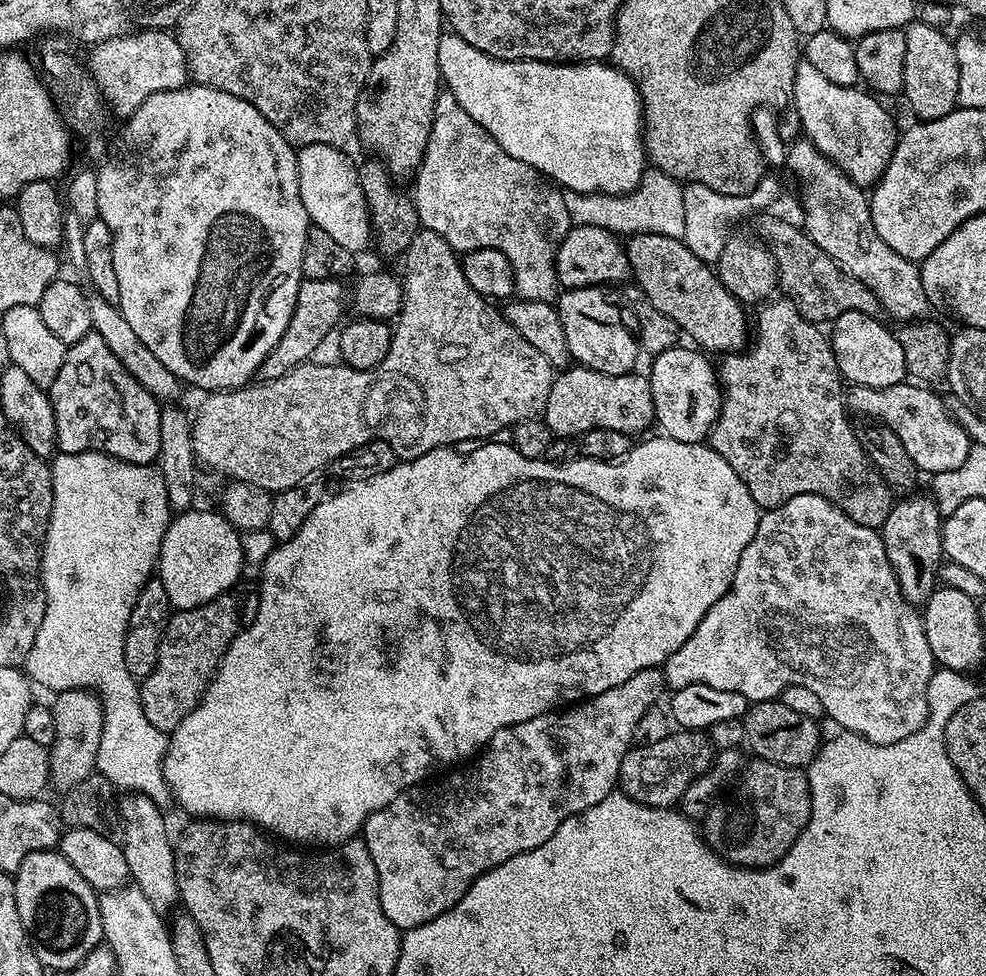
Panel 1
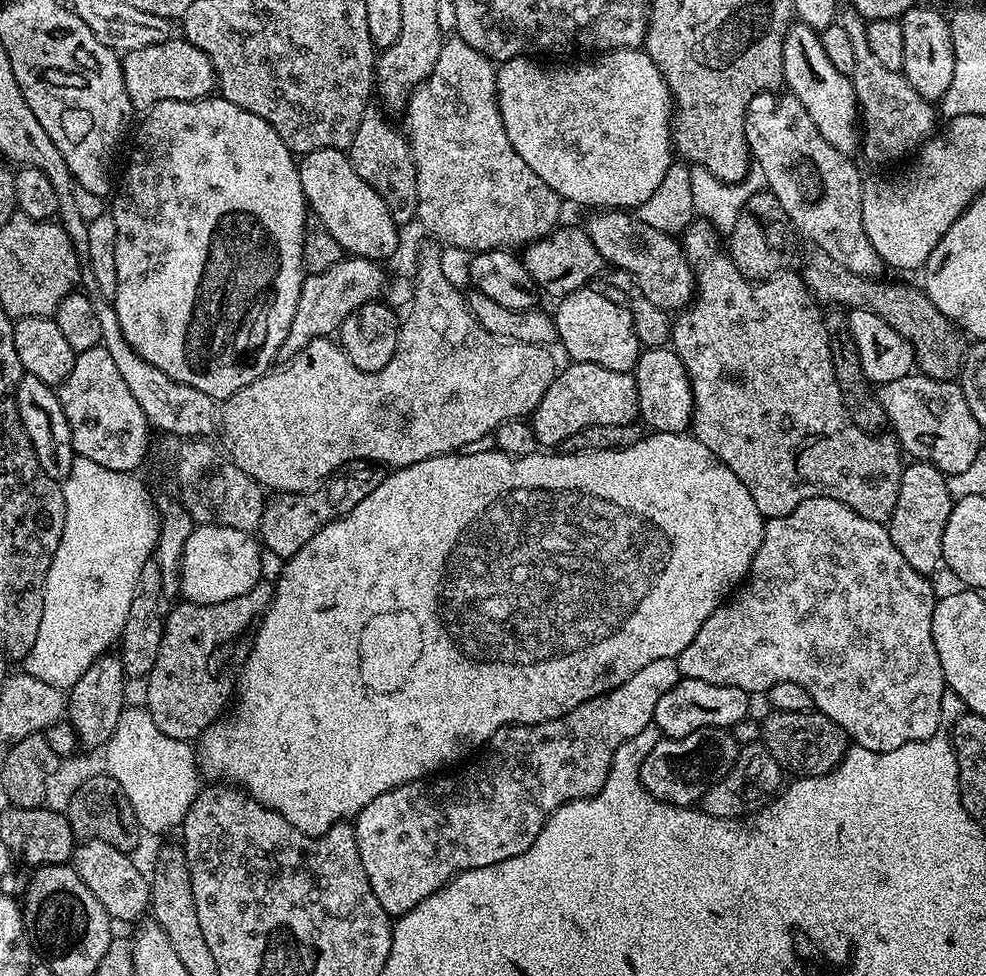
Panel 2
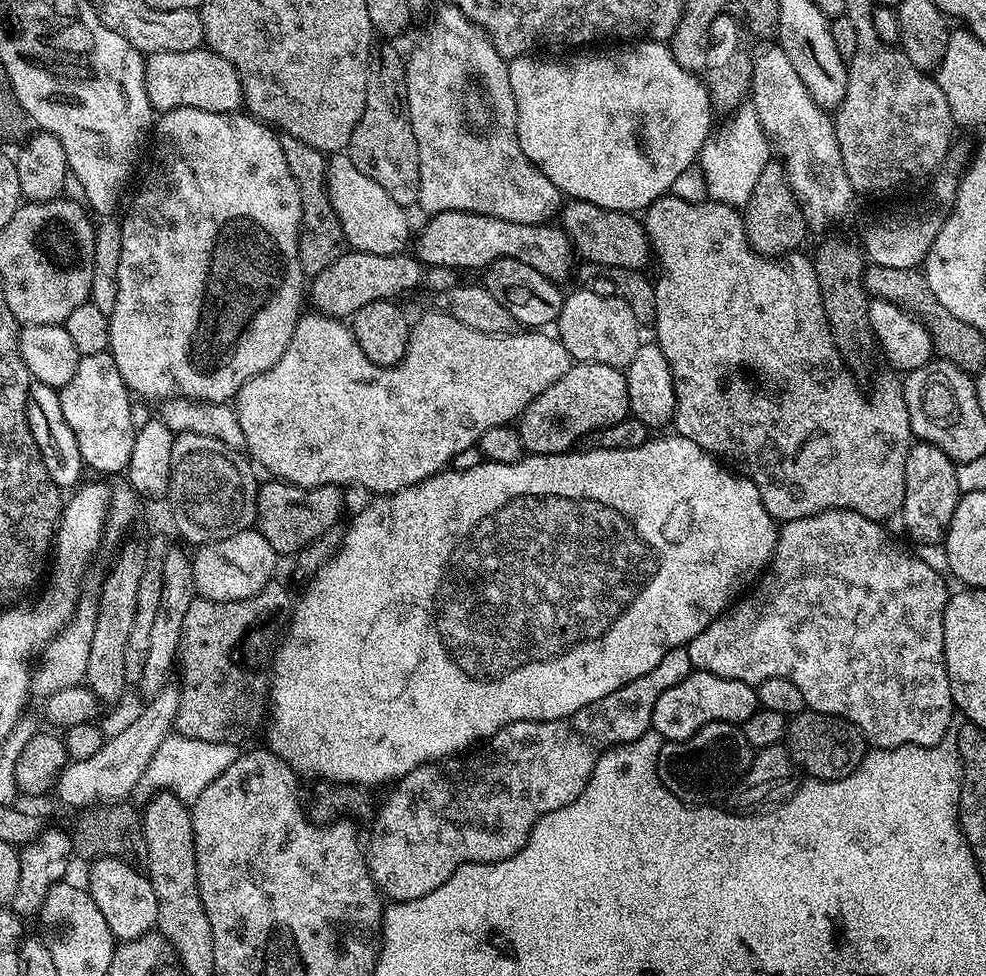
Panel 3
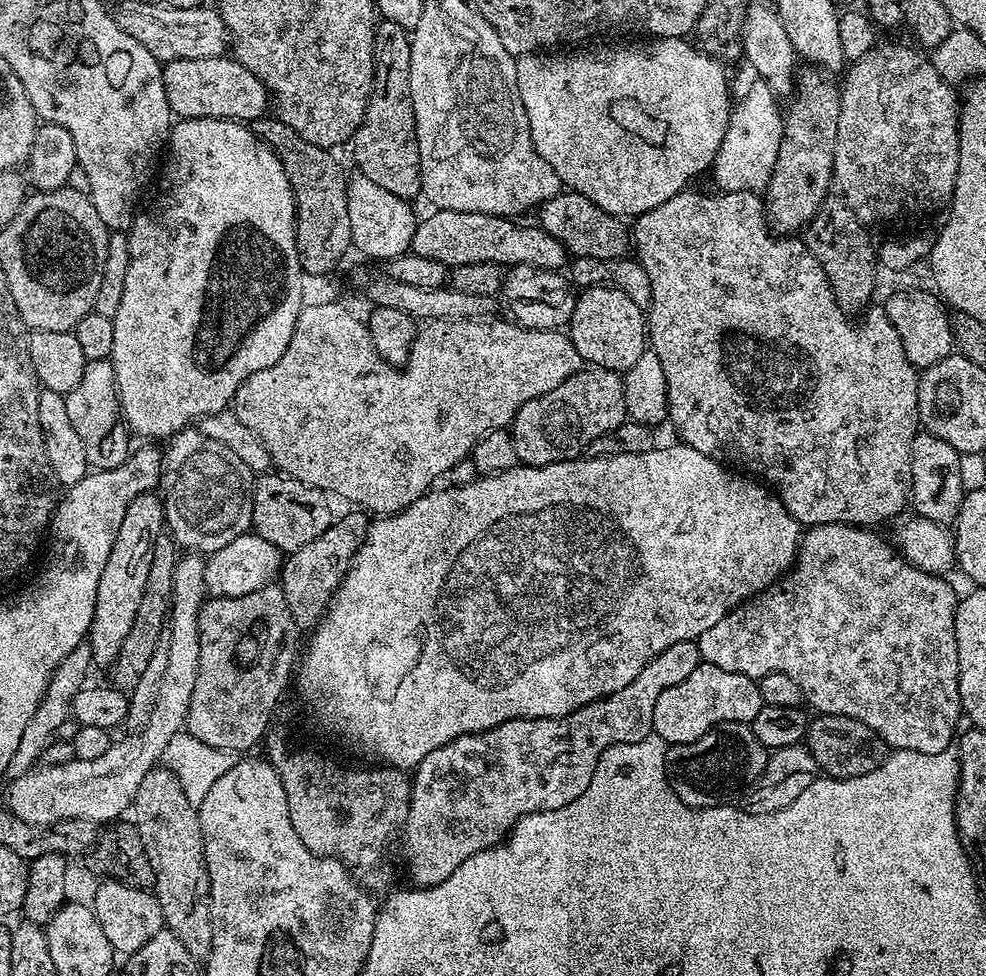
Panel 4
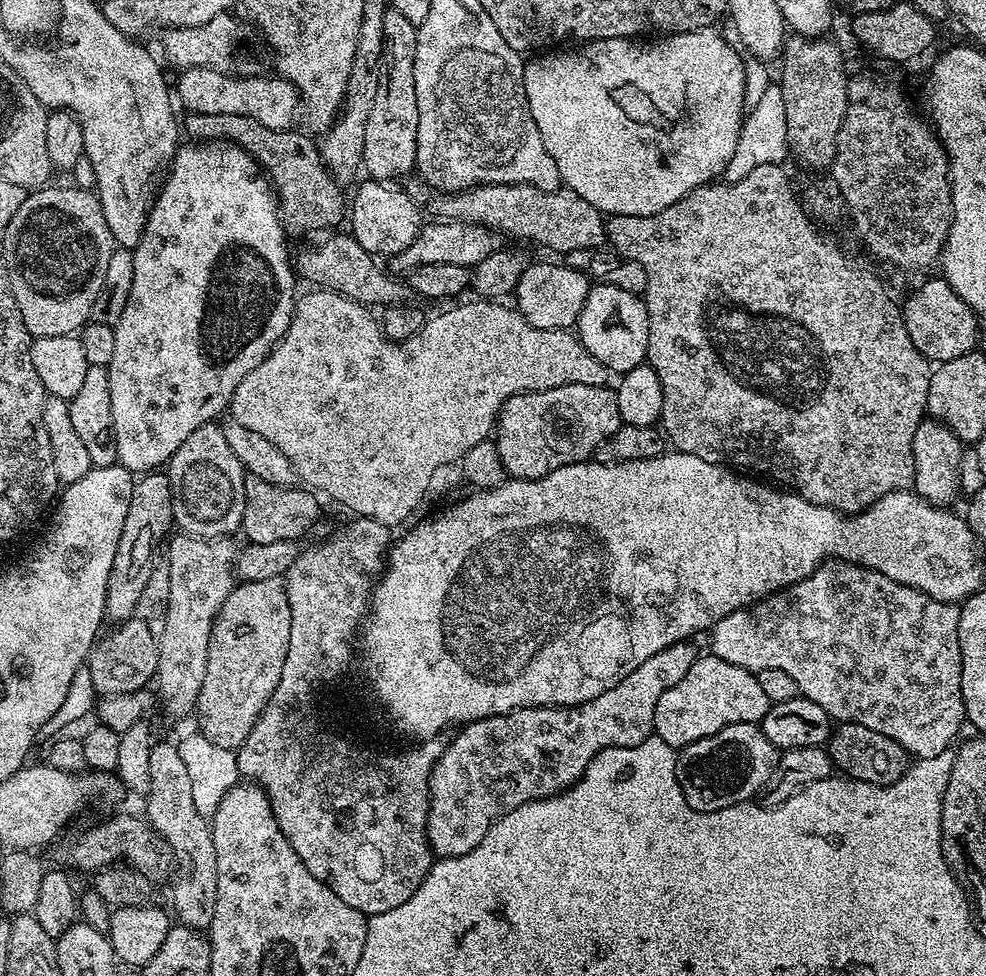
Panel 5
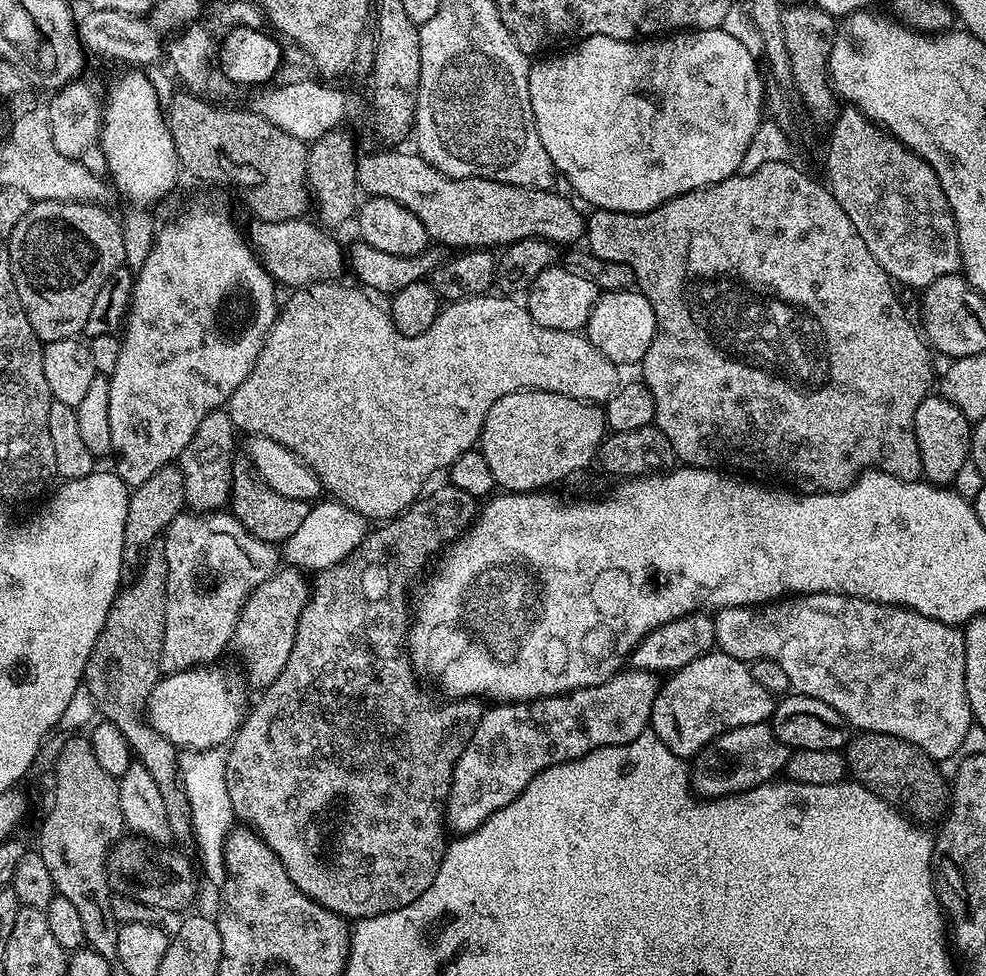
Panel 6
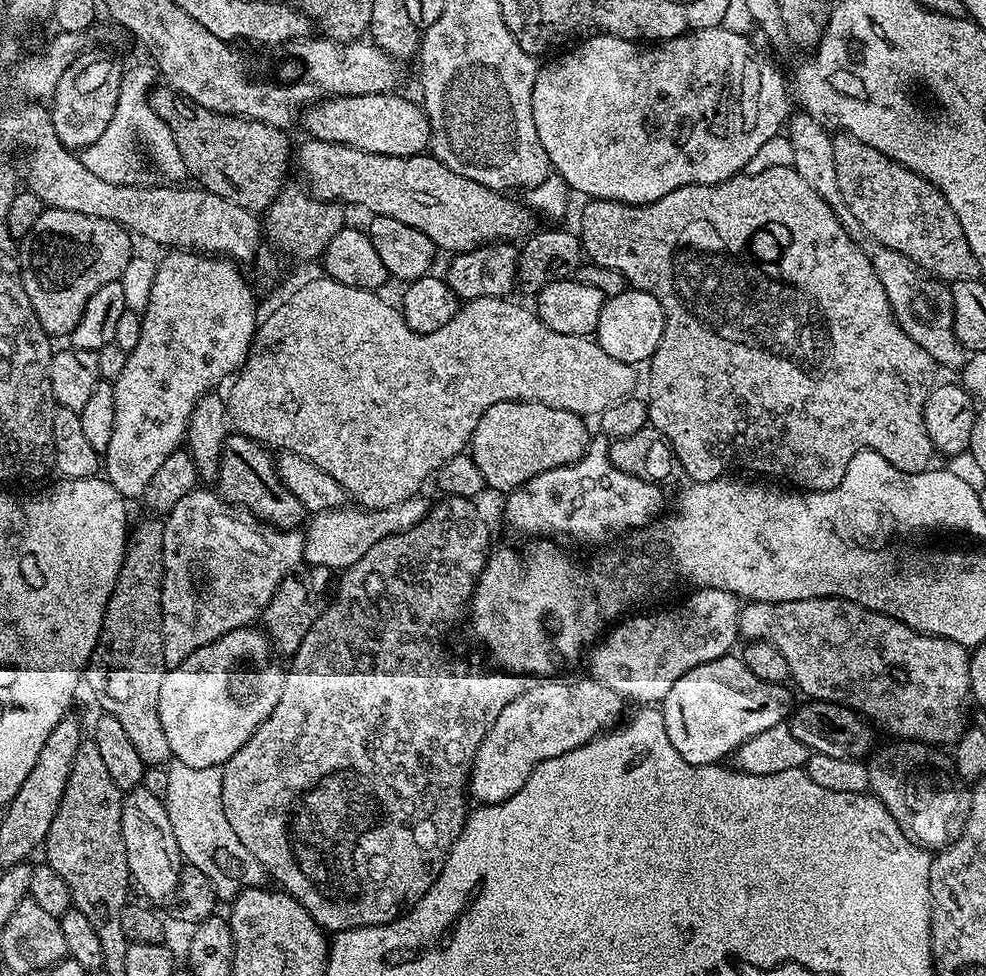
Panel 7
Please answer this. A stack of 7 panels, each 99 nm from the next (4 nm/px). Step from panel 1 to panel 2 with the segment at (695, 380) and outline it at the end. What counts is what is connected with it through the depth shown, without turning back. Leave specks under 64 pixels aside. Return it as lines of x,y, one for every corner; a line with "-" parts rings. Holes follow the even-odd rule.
668,346
641,351
634,375
640,407
639,419
652,432
683,433
692,423
692,384
684,373
676,351

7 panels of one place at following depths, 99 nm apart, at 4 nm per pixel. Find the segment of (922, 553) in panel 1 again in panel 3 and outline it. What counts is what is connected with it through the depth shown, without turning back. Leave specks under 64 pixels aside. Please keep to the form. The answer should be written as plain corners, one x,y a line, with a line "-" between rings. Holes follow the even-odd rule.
913,443
910,454
906,454
906,494
898,516
904,519
910,539
936,545
943,541
962,495
958,490
956,466
955,460
933,444

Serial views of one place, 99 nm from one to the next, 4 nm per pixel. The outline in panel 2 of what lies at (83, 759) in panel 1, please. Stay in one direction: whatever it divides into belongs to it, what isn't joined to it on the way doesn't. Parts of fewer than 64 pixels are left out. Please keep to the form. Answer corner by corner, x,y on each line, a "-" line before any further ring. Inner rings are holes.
105,654
89,666
86,674
72,683
66,692
66,719
72,723
76,731
76,739
88,748
103,749
111,740
118,726
118,718
122,718
126,701
124,701
124,667
119,655

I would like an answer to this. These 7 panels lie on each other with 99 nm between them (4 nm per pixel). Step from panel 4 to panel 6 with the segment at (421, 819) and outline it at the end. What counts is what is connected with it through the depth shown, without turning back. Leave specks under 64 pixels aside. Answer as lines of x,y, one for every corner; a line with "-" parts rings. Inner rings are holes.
639,670
617,671
605,684
579,688
573,692
563,692
561,696
544,696
540,700
523,702
500,702
489,707
484,717
478,722
478,730
466,742
462,758
452,771
452,785
448,795
446,824
453,833
472,832
486,818
490,818
502,806
510,806
522,790
539,774
555,764
570,762
582,758
587,752
593,752
606,746
618,746
634,742
634,738
649,731
652,723
654,698
660,692
661,677
655,672

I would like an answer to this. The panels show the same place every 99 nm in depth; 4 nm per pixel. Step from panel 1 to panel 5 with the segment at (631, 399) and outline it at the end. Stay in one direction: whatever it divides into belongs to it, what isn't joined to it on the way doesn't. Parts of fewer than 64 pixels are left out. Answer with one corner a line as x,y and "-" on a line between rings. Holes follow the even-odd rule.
567,384
554,390
527,392
504,403
494,429
494,443
509,477
537,480
567,464
583,464
595,453
596,447
622,423
618,410
616,388
604,384

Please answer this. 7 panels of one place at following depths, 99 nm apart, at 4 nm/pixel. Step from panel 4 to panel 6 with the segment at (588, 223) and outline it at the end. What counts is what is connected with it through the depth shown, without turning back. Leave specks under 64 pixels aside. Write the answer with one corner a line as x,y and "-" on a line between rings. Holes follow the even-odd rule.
384,151
388,152
372,152
357,159
357,185
363,191
365,188
368,196
390,198
406,206
406,210
426,226
429,237
445,249
496,250
519,240
537,238
563,246
585,239
585,213
580,213
556,190
519,188
477,176
454,178
442,174
442,170
426,162
415,151

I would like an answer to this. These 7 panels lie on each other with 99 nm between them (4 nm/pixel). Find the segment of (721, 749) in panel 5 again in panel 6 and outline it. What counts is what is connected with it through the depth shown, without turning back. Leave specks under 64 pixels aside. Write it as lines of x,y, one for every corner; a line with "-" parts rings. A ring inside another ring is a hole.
767,723
731,728
729,732
722,733
718,739
710,741
706,747
700,749
691,761
692,791
701,798
719,798
749,792
751,788
757,788
759,784
775,781
788,765
789,755
790,750
772,733

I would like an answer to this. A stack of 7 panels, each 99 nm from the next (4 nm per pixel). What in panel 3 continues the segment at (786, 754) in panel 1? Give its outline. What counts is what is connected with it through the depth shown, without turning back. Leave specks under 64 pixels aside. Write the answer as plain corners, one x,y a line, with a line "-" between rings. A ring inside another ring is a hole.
805,710
789,719
786,747
793,765
801,773
808,772
804,774
813,780
841,780
863,762
866,741
863,732
849,720

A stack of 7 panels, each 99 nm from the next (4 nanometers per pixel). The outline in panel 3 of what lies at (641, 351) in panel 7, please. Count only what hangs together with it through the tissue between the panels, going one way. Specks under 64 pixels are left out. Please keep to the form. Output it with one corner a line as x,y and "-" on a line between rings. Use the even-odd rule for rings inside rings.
584,288
581,292
568,292
564,297
564,305
560,311
558,321
558,339
566,346
566,350
572,355
573,361
582,364
601,364
621,370
627,369
628,364
638,354
642,343
642,326
634,318
634,310
626,306
626,302
620,296
609,294
603,296
600,292
591,292
590,289

